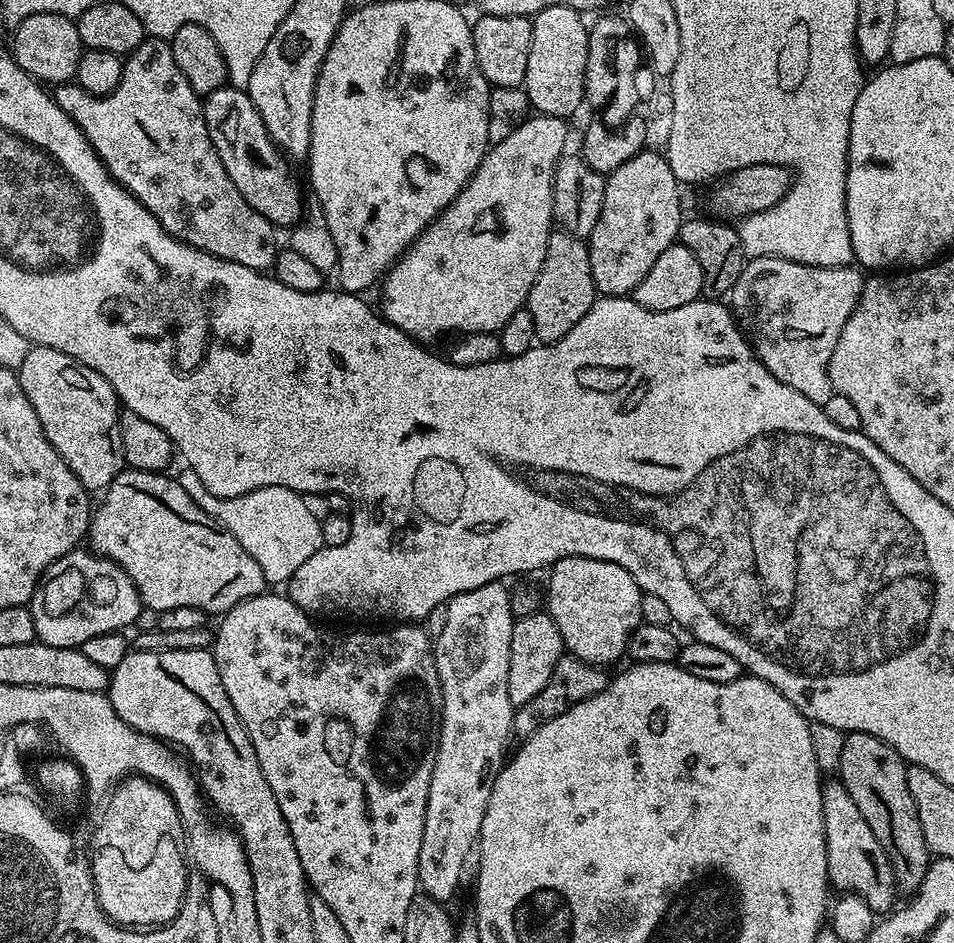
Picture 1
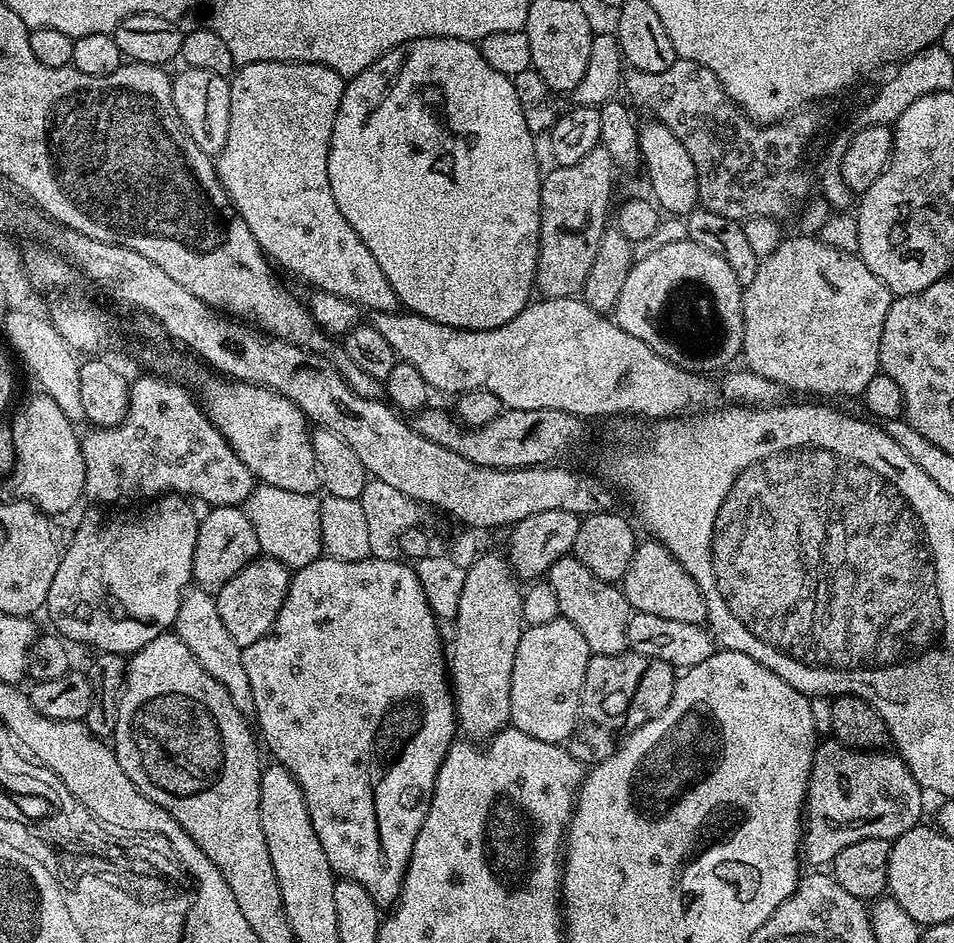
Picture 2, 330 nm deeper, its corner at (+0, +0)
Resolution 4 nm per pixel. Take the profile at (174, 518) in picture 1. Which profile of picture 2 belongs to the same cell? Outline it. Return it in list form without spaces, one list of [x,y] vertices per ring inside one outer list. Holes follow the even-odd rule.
[[[243,507],[212,508],[205,512],[208,513],[203,513],[198,542],[194,546],[192,579],[195,587],[215,594],[230,582],[230,578],[234,578],[234,574],[238,574],[238,570],[257,559],[261,551],[258,534],[254,534],[254,526],[250,526],[250,518]]]

